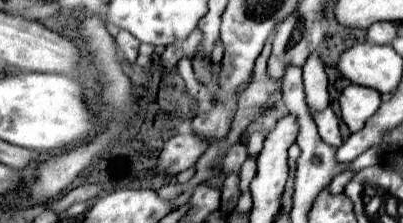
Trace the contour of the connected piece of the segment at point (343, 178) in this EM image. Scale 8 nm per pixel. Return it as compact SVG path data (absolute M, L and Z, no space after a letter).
M347 170L335 176L328 186L329 192L333 193L333 195L341 193L354 175L355 172Z

